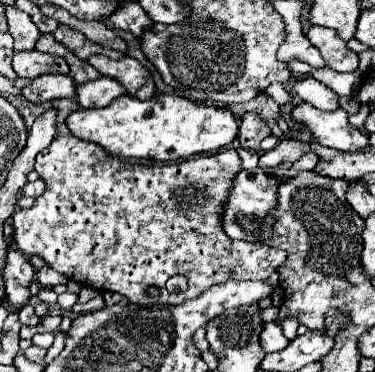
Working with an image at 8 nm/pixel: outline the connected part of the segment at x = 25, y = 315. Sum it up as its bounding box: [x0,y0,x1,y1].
[19,304,41,327]

